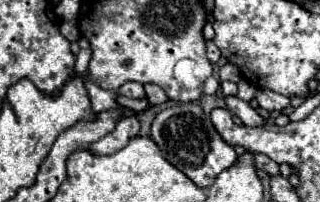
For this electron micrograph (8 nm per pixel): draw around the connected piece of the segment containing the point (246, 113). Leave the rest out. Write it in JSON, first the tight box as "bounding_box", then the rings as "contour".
{"bounding_box":[226,97,266,127],"contour":[[[226,97],[226,107],[230,113],[238,115],[242,119],[244,125],[250,125],[250,127],[260,127],[266,123],[264,117],[260,117],[246,101],[238,99],[238,97]]]}

